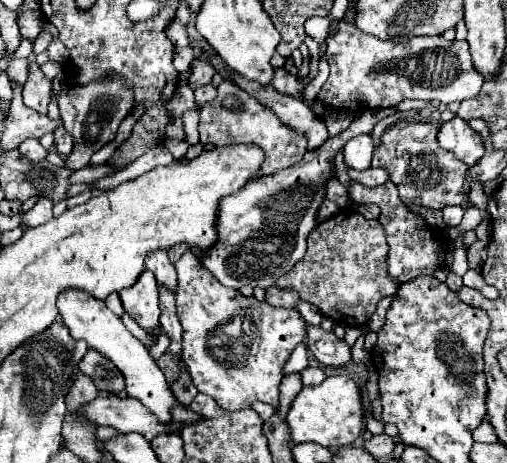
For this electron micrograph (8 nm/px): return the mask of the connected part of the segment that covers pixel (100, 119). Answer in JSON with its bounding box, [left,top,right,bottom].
[59,76,133,172]

